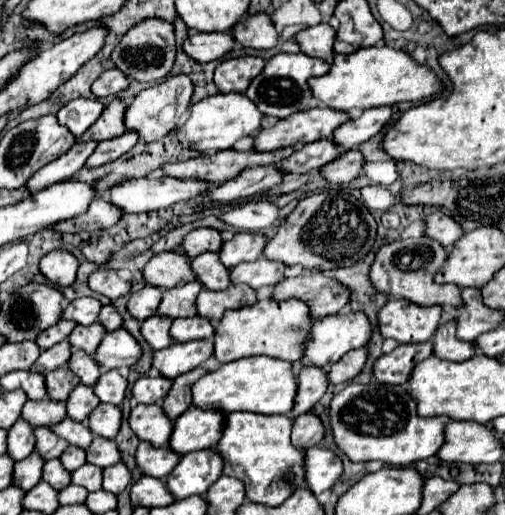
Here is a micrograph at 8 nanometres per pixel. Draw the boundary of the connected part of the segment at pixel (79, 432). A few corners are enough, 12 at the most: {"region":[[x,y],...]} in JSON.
{"region":[[63,419],[55,435],[75,447],[89,447],[93,433],[85,423]]}

